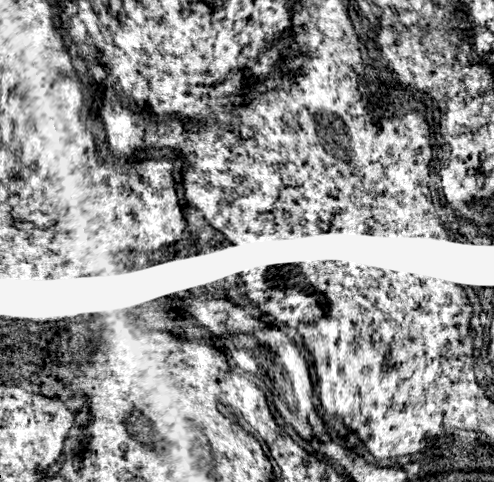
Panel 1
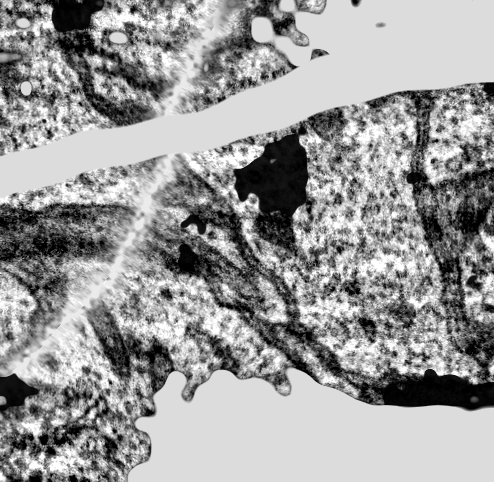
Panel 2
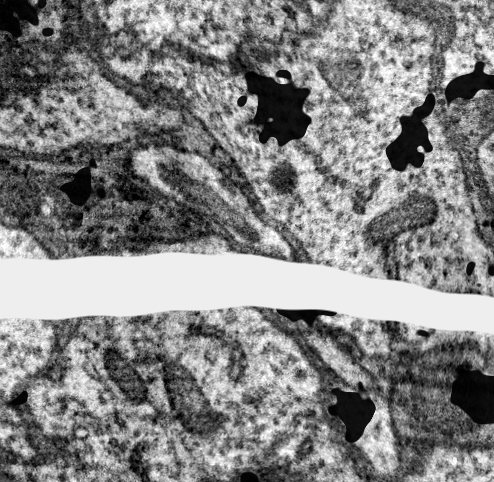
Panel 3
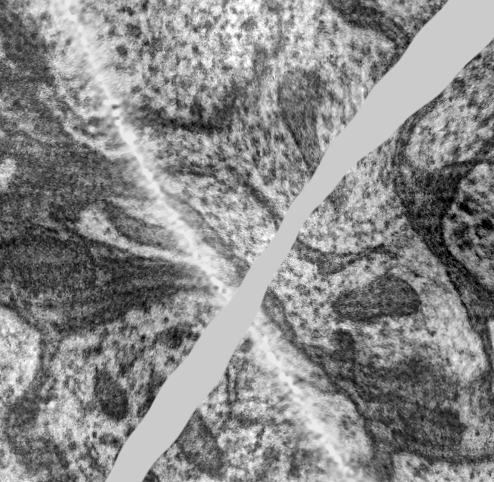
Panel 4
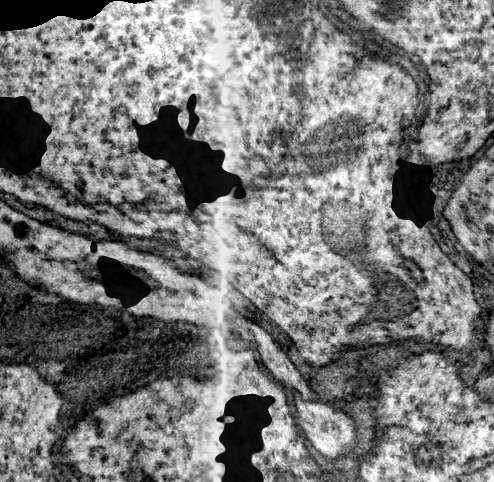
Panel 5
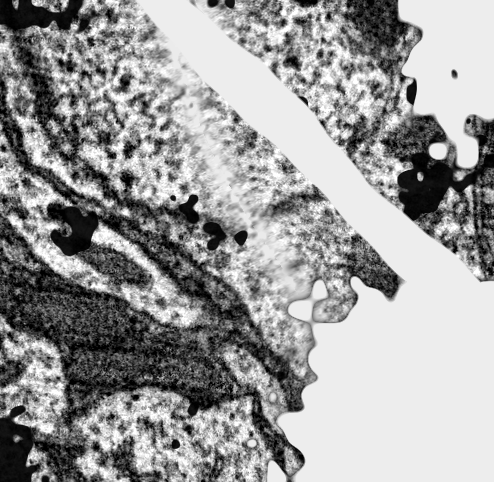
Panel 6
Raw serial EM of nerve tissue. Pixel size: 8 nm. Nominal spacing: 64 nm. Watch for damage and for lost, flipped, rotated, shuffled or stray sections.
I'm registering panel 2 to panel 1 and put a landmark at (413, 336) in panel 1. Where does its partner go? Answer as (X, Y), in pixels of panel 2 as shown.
(386, 300)

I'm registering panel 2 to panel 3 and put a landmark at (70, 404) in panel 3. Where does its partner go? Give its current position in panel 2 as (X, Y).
(59, 373)

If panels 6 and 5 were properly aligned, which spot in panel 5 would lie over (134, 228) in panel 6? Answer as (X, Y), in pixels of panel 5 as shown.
(106, 232)

